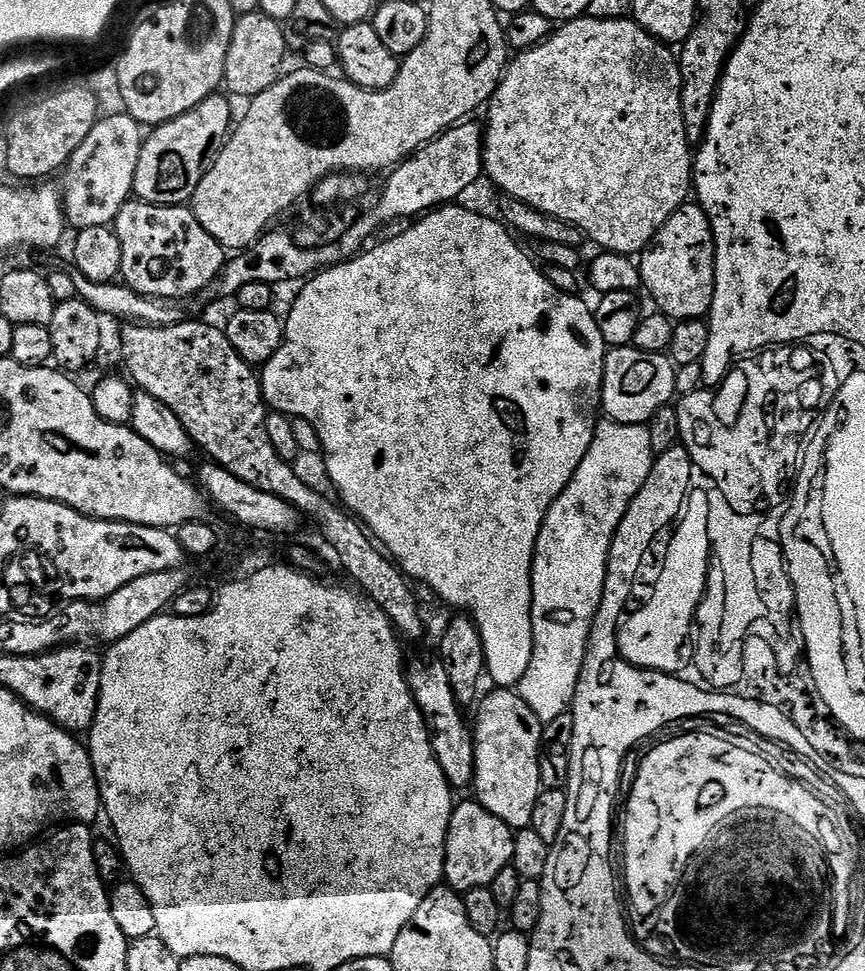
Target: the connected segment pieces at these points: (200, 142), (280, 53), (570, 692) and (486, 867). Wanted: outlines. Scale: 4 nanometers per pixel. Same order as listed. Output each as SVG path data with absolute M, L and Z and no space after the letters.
M220 95L206 97L197 108L191 108L186 114L153 127L147 133L142 154L138 158L138 170L134 170L132 196L135 199L144 200L147 204L177 206L187 205L191 201L194 190L198 190L198 182L202 182L204 177L206 161L213 151L212 144L223 145L234 124L232 108L228 105L229 97Z
M251 12L237 19L234 34L230 38L230 50L226 54L223 87L233 97L251 98L270 90L282 75L280 67L284 64L284 55L290 49L284 37L284 25L281 21L270 18L266 13Z
M607 418L601 419L594 430L594 438L590 442L590 450L586 450L586 458L582 458L578 470L574 470L574 478L570 478L566 490L562 490L562 494L558 494L558 498L550 506L550 510L542 522L542 530L536 539L536 553L532 559L532 637L534 638L534 646L532 647L530 666L526 670L526 674L520 679L518 685L518 695L527 702L532 713L542 722L558 718L572 707L572 699L576 693L578 678L582 674L582 666L586 658L586 646L590 638L592 623L598 614L598 606L604 597L604 583L606 582L606 576L608 574L608 555L610 554L612 539L618 530L618 526L622 522L622 518L626 514L626 510L630 506L630 502L634 502L638 490L642 490L646 478L650 478L653 459L654 453L650 446L650 434L645 425L618 424L615 420L609 420Z
M468 798L465 804L457 803L452 810L448 837L446 838L446 858L444 859L444 880L450 887L461 894L475 888L491 886L494 878L512 863L514 854L514 832L490 810Z

